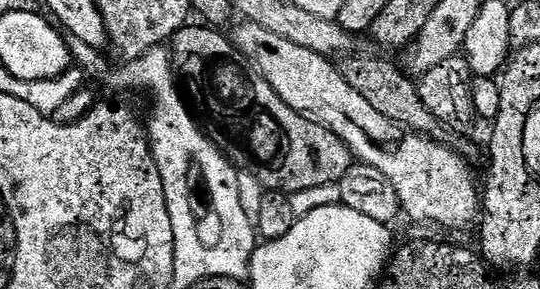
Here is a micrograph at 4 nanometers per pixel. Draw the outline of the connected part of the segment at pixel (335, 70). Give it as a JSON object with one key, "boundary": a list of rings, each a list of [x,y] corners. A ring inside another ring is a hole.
{"boundary":[[[238,22],[233,28],[232,43],[239,57],[259,76],[263,76],[268,86],[272,86],[272,90],[276,90],[276,94],[280,94],[280,98],[284,98],[284,102],[292,106],[292,110],[332,130],[332,134],[341,138],[350,148],[351,157],[355,161],[380,170],[380,174],[384,174],[384,178],[392,182],[405,215],[410,215],[414,220],[423,220],[426,224],[439,224],[442,228],[466,228],[469,224],[479,223],[483,215],[482,192],[479,181],[478,184],[474,181],[473,170],[466,165],[469,164],[467,157],[459,156],[453,148],[429,140],[419,132],[408,132],[384,118],[384,114],[379,114],[361,94],[356,94],[356,90],[348,86],[348,82],[342,76],[341,67],[333,59],[316,54],[312,50],[304,50],[304,46],[288,42],[285,38],[264,30],[264,26]]]}

